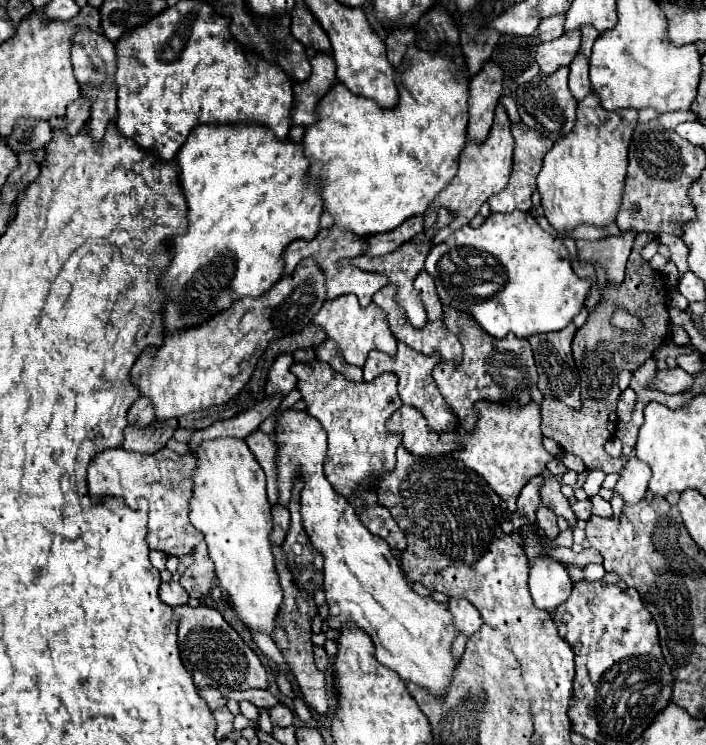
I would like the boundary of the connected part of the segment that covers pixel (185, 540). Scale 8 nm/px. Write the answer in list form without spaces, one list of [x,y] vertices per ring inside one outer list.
[[[122,447],[118,449],[104,449],[100,451],[88,465],[88,487],[92,499],[104,497],[104,495],[114,495],[122,497],[128,507],[136,509],[138,499],[146,497],[148,501],[148,545],[150,549],[158,549],[166,555],[186,555],[192,553],[192,549],[202,541],[200,531],[190,523],[188,511],[190,511],[190,495],[192,495],[192,471],[196,469],[194,455],[178,455],[170,449],[160,449],[154,455],[140,455],[134,451],[124,451]]]

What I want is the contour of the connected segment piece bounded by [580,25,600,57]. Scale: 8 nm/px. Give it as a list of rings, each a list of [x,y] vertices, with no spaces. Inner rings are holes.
[[[590,25],[582,27],[582,47],[580,47],[580,51],[582,51],[584,57],[590,57],[590,49],[592,49],[592,45],[594,45],[598,35],[600,33],[594,27],[590,27]]]

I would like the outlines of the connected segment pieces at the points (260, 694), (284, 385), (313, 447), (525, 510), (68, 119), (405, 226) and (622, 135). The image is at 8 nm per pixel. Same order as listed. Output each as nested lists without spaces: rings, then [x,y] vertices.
[[[252,689],[252,691],[234,691],[236,701],[252,701],[256,707],[270,709],[278,703],[278,699],[268,689]]]
[[[282,353],[280,359],[276,359],[268,371],[268,383],[266,383],[266,395],[272,397],[276,393],[288,395],[296,387],[296,377],[290,373],[290,365],[294,363],[292,355]]]
[[[284,409],[276,417],[272,439],[278,447],[278,505],[288,505],[296,481],[304,483],[300,513],[312,547],[324,557],[324,591],[330,607],[330,629],[340,629],[342,623],[354,621],[370,635],[378,663],[396,671],[404,681],[426,689],[432,697],[444,697],[458,665],[452,657],[452,641],[458,635],[452,613],[432,597],[414,593],[388,543],[374,537],[358,521],[352,505],[330,485],[322,471],[326,459],[326,431],[318,419],[306,411]]]
[[[538,475],[536,479],[530,479],[524,487],[524,491],[518,497],[518,515],[528,517],[528,521],[534,525],[536,521],[536,509],[540,505],[540,487],[544,483],[544,477]]]
[[[80,97],[68,105],[66,115],[62,119],[62,125],[66,127],[66,131],[70,135],[76,135],[80,131],[80,127],[88,121],[88,117],[90,117],[90,103],[86,103],[86,99]]]
[[[412,217],[408,221],[404,221],[400,227],[388,231],[388,233],[376,233],[372,237],[368,237],[368,257],[380,257],[386,253],[392,253],[394,249],[398,249],[400,245],[408,243],[414,235],[420,233],[420,217]]]
[[[590,93],[578,101],[576,123],[572,131],[560,137],[544,155],[542,171],[538,175],[542,209],[556,231],[570,233],[580,223],[608,225],[616,219],[622,203],[624,177],[628,167],[628,145],[636,125],[636,109],[608,113],[600,105],[600,97],[596,93]]]

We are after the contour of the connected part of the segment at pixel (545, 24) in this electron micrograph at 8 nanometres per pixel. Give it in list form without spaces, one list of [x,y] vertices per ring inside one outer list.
[[[564,15],[544,19],[538,31],[540,31],[540,41],[552,41],[552,39],[562,37],[564,35]]]

